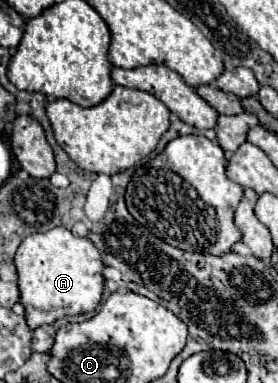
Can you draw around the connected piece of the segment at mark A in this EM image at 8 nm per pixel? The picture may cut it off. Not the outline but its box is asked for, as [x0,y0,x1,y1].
[16,226,104,330]

